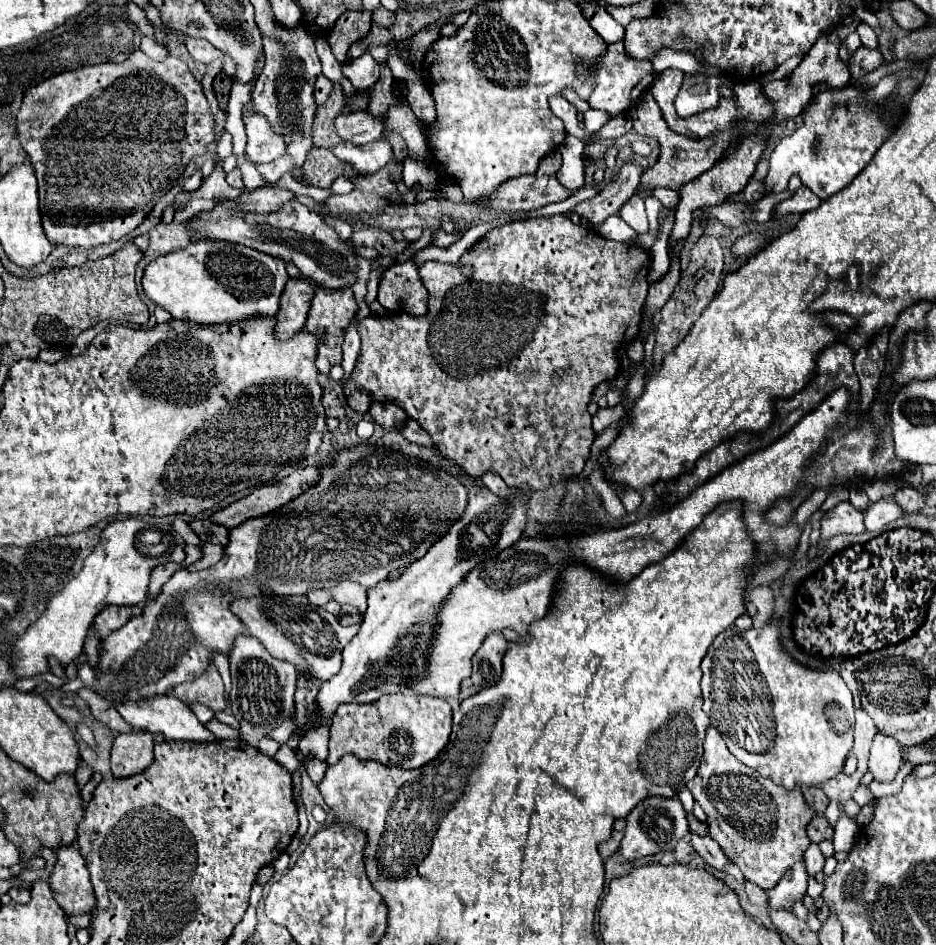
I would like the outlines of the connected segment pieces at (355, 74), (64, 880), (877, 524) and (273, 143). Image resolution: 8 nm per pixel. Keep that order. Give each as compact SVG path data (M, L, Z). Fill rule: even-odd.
M364 53L362 57L350 59L346 65L342 65L342 75L350 79L356 91L362 91L372 87L380 79L380 63L374 61L370 53Z
M62 845L58 861L50 877L54 899L66 915L96 915L96 897L90 883L90 873L76 847Z
M884 499L884 501L872 503L864 511L866 531L870 531L870 533L882 533L884 531L884 525L888 525L890 521L896 521L900 517L904 517L904 511L892 499Z
M244 105L244 117L246 117L246 135L248 135L248 143L246 143L246 157L258 165L258 163L268 163L274 161L276 157L286 153L286 145L284 139L280 135L276 135L272 131L272 127L268 125L266 117L250 111L252 105Z

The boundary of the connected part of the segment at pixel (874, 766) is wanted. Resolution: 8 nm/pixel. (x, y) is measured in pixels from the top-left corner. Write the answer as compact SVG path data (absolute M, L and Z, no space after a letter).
M876 733L870 751L870 771L876 781L892 781L902 765L902 745L884 733Z

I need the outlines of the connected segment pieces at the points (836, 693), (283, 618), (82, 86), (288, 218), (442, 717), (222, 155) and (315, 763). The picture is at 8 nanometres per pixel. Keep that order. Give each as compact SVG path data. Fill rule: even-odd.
M776 623L744 631L744 641L748 641L748 649L752 649L752 661L756 661L760 677L764 677L764 685L768 685L768 695L772 697L772 725L776 725L772 749L764 749L764 753L744 753L744 749L732 745L728 733L724 733L722 739L738 761L756 769L766 779L786 789L794 789L796 785L818 787L842 771L852 749L856 723L852 693L838 671L812 671L796 663L782 649L778 637Z
M262 595L254 599L234 599L232 613L244 623L250 635L258 637L270 655L292 661L298 671L308 671L316 681L324 683L342 667L342 649L358 633L358 625L342 627L338 617L324 607L316 607L306 595Z
M134 51L130 55L130 59L126 59L124 63L100 63L100 65L86 65L86 67L78 67L76 71L64 71L60 75L54 75L46 81L42 81L40 85L32 87L24 99L22 99L22 107L16 115L18 123L18 139L24 147L24 151L28 153L30 163L36 169L36 179L38 179L38 195L40 195L40 209L42 209L42 225L46 231L46 237L54 243L54 245L68 245L68 247L84 247L84 249L92 249L98 247L102 243L110 243L116 241L124 235L128 235L134 227L138 227L146 213L160 201L160 197L170 191L170 187L180 179L184 167L190 163L190 159L208 153L210 145L214 143L214 119L208 107L208 101L202 93L200 83L196 81L196 77L190 73L188 65L184 61L180 61L178 57L168 57L164 61L152 61L150 57L146 57L142 51Z
M220 201L216 203L214 211L204 213L200 219L192 221L196 227L196 237L198 239L214 239L214 241L230 241L230 243L240 243L240 245L248 245L252 249L258 249L262 253L268 253L272 257L280 257L284 261L294 261L294 265L300 269L300 273L304 277L310 277L316 285L324 287L324 289L344 289L344 287L352 287L358 277L356 277L356 269L358 269L358 261L360 257L354 253L350 241L344 241L332 225L326 223L326 219L314 211L310 211L308 207L304 207L302 203L288 201L282 205L280 213L272 213L272 215L248 215L248 217L234 217L230 215L230 209L234 207L234 201Z
M416 693L384 695L372 703L344 703L336 709L330 727L328 765L334 765L342 755L352 753L360 759L382 761L384 765L400 765L402 769L418 769L432 761L448 743L452 725L452 707L446 699L426 697Z
M224 131L218 140L216 145L216 157L218 161L224 161L226 157L230 157L233 153L232 136L228 131Z
M317 758L304 759L304 766L312 781L317 785L323 779L328 768L326 761Z

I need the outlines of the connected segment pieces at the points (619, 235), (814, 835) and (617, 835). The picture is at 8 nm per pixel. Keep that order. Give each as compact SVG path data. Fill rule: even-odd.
M620 215L608 217L600 225L594 225L592 229L598 235L602 235L604 239L612 239L612 241L624 241L626 243L626 241L634 241L636 239L636 231Z
M818 815L810 821L808 825L808 837L812 843L820 843L824 839L832 839L834 835L834 829L828 825L828 821L824 819L824 815Z
M612 831L612 835L610 835L610 839L608 841L604 841L602 845L600 845L600 855L606 859L606 857L610 857L618 847L620 847L620 841L622 841L622 833L620 831Z

